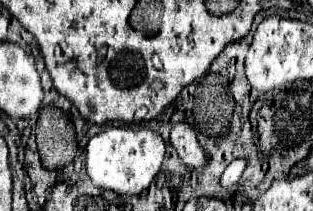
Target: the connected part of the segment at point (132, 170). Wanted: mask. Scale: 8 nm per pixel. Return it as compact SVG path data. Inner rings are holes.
M106 127L90 139L86 149L86 169L96 187L116 191L120 195L138 195L148 189L154 175L160 171L166 153L166 141L150 129L132 131L126 127Z

